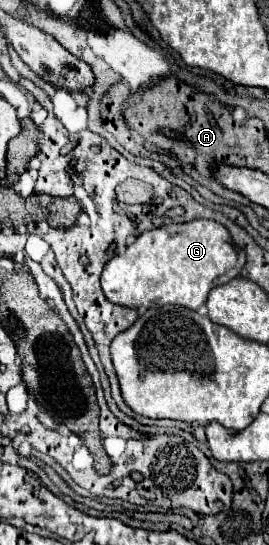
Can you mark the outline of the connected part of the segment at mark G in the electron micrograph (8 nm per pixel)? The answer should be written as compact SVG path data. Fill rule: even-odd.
M191 220L185 224L167 224L143 232L127 246L123 254L111 258L101 276L101 288L107 300L129 308L151 308L175 304L199 310L209 292L239 276L247 254L233 244L229 230L215 220Z

